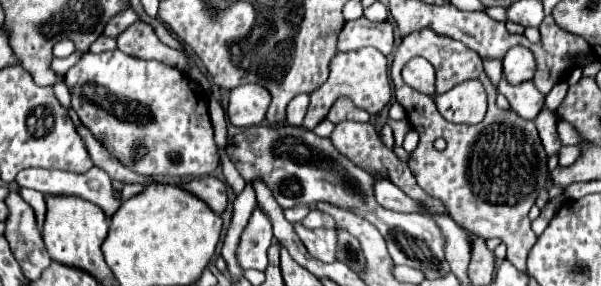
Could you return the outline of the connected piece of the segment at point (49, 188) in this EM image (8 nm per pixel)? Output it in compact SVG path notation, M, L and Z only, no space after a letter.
M92 167L84 175L46 169L26 169L16 175L16 183L20 187L30 187L46 195L82 197L86 201L100 205L108 217L114 215L120 207L120 201L112 195L112 181L100 167Z

